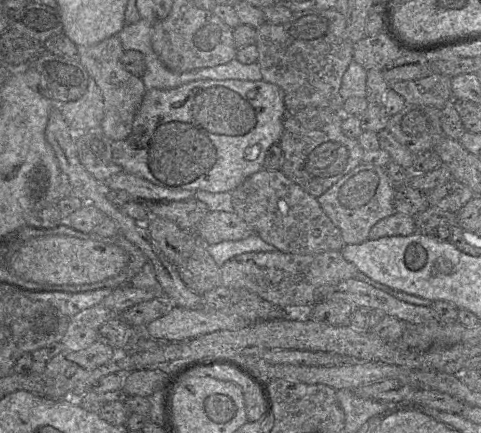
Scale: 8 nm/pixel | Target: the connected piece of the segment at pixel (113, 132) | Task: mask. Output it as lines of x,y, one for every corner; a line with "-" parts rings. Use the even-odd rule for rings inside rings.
118,36
109,37
93,46
77,46
80,63
89,73
90,77
99,86
104,102
104,117
100,126
102,132
113,141
126,139
132,132
135,115
142,103
147,91
141,78
127,71
121,63
121,57
125,52

